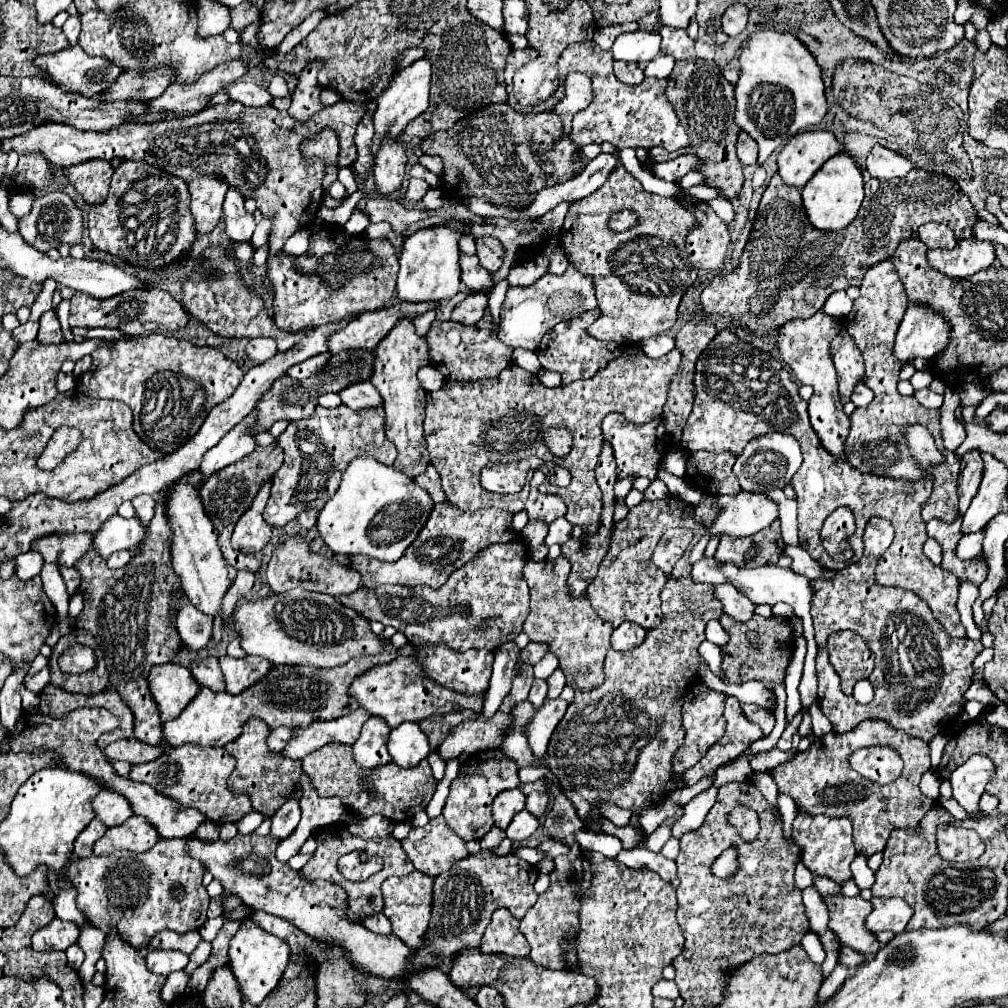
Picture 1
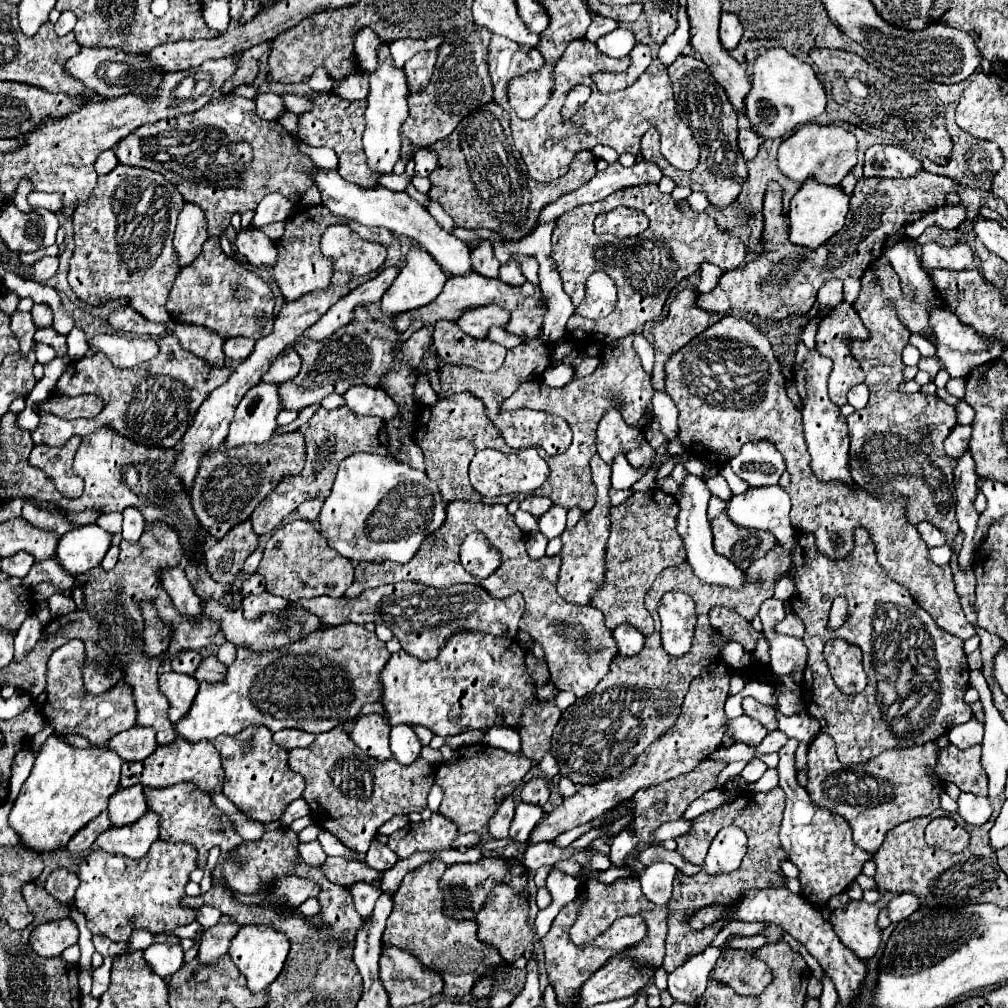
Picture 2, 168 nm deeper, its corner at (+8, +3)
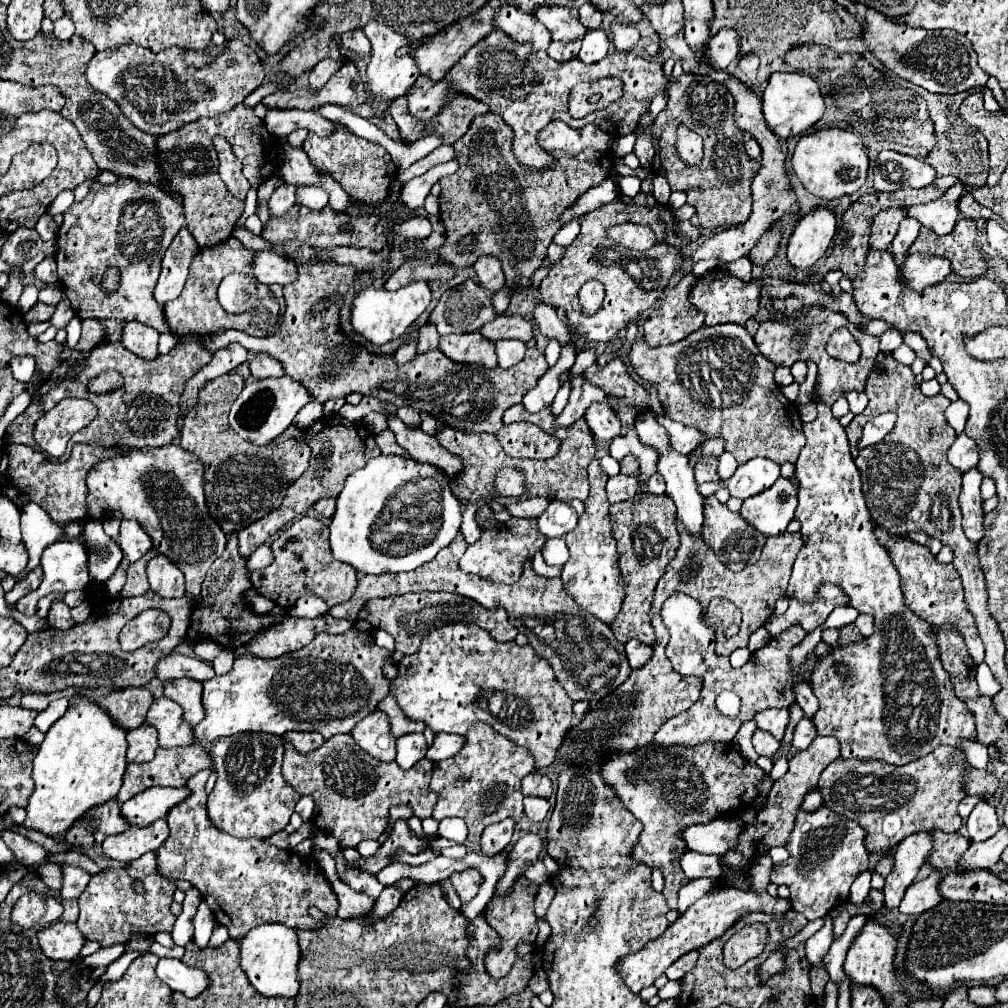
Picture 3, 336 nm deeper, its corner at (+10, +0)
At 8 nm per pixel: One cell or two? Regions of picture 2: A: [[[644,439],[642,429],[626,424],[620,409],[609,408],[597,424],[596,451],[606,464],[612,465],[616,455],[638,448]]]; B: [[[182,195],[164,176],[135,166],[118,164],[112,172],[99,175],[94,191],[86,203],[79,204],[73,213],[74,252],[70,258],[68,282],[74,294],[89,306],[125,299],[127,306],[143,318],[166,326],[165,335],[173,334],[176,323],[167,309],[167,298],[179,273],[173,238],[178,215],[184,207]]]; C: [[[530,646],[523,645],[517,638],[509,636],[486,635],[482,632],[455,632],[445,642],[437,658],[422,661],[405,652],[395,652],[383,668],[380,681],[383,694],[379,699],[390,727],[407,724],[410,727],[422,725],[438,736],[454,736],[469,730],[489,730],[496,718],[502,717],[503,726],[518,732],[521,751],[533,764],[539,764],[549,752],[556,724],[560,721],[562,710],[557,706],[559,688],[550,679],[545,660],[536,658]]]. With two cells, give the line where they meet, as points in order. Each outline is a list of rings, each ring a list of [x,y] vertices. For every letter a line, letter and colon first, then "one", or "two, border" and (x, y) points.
A: one
B: one
C: one

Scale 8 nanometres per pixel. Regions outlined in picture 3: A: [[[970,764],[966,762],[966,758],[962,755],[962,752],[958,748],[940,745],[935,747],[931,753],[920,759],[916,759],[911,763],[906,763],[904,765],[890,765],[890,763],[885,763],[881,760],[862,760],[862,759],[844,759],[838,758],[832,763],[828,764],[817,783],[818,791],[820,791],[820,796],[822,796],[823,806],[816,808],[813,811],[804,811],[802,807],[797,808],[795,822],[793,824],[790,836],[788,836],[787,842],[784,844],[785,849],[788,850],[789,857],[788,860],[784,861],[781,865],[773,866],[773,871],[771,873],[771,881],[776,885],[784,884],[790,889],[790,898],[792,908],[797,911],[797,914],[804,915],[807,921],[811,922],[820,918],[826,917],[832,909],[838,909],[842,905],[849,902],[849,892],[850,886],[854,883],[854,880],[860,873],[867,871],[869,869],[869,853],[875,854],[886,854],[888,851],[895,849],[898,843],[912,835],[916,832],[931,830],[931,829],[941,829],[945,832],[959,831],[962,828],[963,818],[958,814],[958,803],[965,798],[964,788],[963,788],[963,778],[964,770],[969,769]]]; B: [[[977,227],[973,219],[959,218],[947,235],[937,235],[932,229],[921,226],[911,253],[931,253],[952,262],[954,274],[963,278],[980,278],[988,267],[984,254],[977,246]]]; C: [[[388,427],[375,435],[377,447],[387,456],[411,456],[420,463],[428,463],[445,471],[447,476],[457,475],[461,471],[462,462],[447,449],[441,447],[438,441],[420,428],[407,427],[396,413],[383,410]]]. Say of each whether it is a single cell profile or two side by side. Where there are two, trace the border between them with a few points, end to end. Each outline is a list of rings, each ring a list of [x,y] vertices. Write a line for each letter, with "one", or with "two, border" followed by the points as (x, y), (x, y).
A: two, border (823, 806), (825, 805), (836, 813), (855, 821), (864, 832), (863, 844), (869, 852)
B: one
C: two, border (387, 428), (391, 430), (395, 440), (409, 455)

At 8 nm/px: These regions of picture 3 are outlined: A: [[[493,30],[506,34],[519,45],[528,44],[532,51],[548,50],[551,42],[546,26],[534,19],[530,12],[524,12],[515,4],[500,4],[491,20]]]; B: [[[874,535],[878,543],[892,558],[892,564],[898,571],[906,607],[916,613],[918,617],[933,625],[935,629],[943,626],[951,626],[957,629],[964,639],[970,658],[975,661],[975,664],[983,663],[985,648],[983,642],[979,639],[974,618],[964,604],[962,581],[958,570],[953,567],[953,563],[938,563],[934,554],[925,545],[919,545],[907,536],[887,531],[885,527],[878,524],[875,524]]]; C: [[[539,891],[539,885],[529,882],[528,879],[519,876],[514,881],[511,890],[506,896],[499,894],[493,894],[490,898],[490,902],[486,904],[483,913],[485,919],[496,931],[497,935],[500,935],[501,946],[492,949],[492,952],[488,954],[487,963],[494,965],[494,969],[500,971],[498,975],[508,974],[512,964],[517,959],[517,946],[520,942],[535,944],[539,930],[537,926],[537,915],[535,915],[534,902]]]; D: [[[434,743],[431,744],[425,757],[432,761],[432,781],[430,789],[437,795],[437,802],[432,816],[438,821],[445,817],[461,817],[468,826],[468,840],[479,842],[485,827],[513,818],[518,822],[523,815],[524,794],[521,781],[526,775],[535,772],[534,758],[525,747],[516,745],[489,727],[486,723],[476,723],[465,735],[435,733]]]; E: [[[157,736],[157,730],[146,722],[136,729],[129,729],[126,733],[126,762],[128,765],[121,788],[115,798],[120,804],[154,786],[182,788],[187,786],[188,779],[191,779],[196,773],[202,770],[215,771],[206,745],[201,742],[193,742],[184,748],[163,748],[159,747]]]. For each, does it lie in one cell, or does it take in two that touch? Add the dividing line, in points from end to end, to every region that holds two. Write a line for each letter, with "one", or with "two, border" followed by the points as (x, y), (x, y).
A: one
B: one
C: one
D: two, border (465, 735), (461, 747), (455, 754), (433, 763)
E: two, border (158, 745), (150, 760), (128, 764)

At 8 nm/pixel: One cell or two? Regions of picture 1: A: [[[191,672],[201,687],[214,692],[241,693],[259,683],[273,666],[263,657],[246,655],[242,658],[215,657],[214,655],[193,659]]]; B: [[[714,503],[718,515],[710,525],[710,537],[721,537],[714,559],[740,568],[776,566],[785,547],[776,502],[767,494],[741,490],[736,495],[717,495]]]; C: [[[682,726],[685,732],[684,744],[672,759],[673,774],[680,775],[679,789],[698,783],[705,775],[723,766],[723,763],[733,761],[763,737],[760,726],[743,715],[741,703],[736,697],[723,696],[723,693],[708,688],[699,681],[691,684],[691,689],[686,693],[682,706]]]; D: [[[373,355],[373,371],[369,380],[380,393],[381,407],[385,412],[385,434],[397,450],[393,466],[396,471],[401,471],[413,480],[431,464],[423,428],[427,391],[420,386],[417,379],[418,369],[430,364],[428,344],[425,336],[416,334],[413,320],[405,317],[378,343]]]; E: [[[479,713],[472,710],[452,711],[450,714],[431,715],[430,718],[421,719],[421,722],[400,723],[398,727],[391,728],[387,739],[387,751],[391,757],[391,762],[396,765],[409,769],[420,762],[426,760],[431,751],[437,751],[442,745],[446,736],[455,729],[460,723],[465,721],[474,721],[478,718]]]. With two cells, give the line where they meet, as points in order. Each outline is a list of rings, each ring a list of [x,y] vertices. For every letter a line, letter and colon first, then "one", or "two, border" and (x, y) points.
A: two, border (219, 659), (218, 665), (222, 671), (226, 691)
B: two, border (778, 518), (775, 518), (760, 531), (748, 536), (733, 537), (723, 535), (721, 537)
C: two, border (725, 696), (722, 712), (725, 726), (722, 735), (694, 764), (678, 774)
D: one
E: two, border (418, 722), (417, 724), (425, 734), (431, 750)

